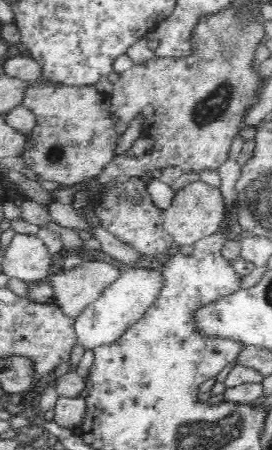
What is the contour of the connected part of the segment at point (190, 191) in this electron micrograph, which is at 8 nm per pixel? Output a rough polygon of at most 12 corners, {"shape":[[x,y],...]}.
{"shape":[[200,179],[174,191],[163,228],[179,247],[215,234],[221,190]]}

